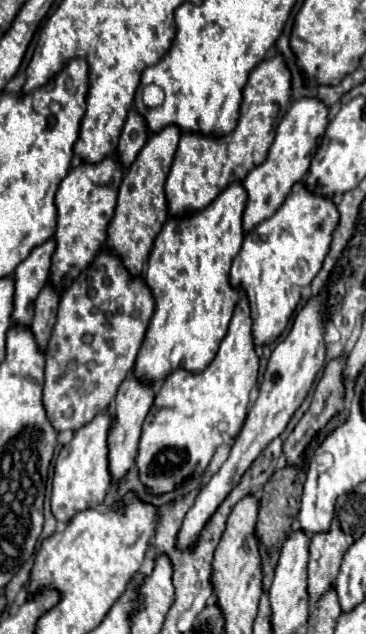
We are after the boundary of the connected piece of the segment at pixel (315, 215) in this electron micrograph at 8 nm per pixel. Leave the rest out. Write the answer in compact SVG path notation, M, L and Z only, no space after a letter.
M299 182L271 218L263 220L257 228L245 234L241 252L233 260L229 282L233 288L241 288L247 294L255 346L275 342L287 328L289 318L301 300L301 290L309 286L321 270L337 220L339 212L335 204L325 196L311 194L305 184Z

